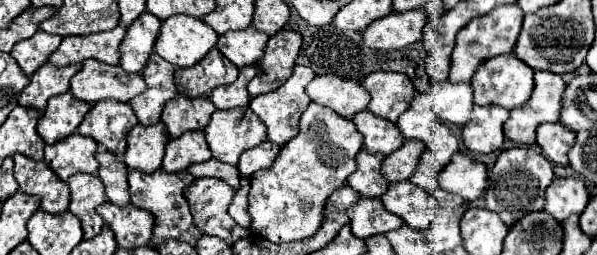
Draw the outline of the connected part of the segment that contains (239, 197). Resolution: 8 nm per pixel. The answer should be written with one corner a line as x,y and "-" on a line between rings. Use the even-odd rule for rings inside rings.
240,180
240,188
234,192
232,204
230,204
230,216
240,224
240,226
250,226
250,216
246,212
246,196
250,190
248,180

